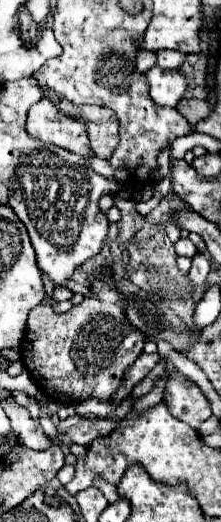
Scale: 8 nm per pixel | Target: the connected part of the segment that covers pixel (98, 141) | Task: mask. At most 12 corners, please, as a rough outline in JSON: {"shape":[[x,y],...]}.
{"shape":[[72,106],[68,116],[86,124],[90,154],[110,158],[118,120],[104,106]]}

